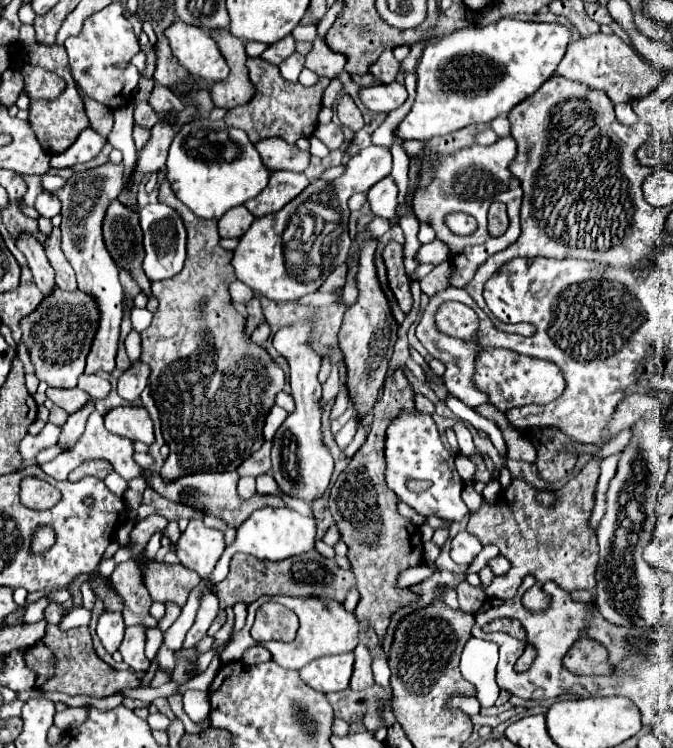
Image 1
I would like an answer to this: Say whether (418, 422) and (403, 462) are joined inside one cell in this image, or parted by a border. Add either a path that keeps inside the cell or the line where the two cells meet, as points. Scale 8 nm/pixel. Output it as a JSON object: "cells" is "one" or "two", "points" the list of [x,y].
{"cells":"one","points":[[408,431],[403,456]]}

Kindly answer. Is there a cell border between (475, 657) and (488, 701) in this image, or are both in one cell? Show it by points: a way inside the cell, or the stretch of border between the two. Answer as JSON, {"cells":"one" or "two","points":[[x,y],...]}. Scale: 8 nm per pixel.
{"cells":"one","points":[[487,679]]}

